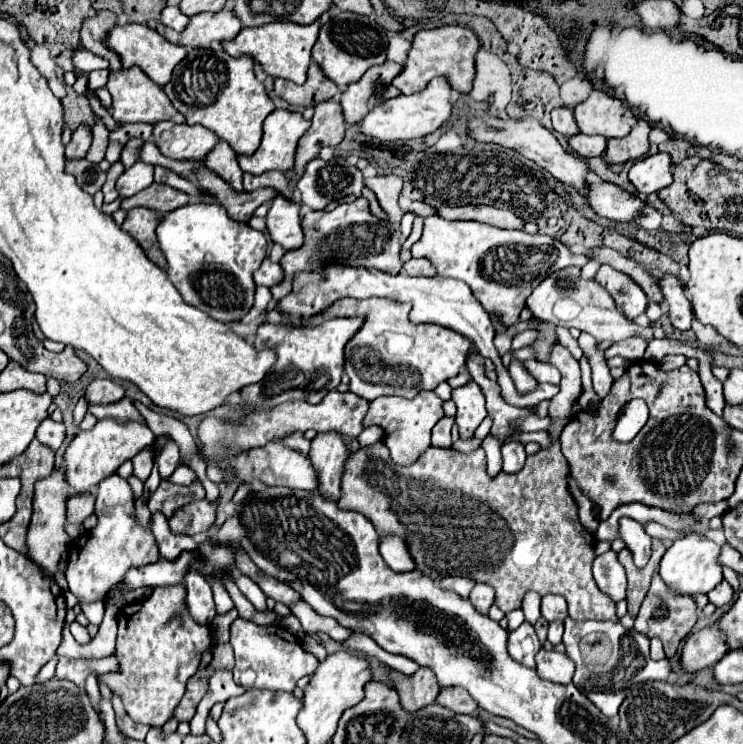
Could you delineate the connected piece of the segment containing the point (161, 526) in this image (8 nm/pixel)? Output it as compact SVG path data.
M152 513L152 535L158 541L160 547L160 555L168 561L176 561L182 553L192 553L192 561L190 561L190 569L204 573L204 560L206 552L200 538L189 535L174 535L170 531L168 519L160 513Z

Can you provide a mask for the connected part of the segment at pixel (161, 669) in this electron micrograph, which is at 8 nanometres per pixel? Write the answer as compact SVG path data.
M184 585L156 587L152 595L148 595L148 599L122 605L116 617L118 617L116 659L120 661L122 673L98 675L98 681L106 683L112 691L116 691L122 697L124 707L134 721L148 723L152 727L162 727L172 717L176 705L180 703L184 689L186 689L186 681L196 673L200 665L200 657L214 643L212 629L210 625L202 625L190 617L188 607L186 607L186 597L184 597Z

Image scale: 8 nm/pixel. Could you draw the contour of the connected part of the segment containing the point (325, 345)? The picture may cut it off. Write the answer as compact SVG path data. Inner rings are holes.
M328 265L328 269L324 269L324 273L296 273L296 281L292 283L292 293L288 297L282 297L276 307L272 311L266 313L264 321L260 323L258 327L258 335L256 335L256 349L264 349L264 347L270 347L278 353L278 359L276 363L272 365L268 377L264 381L258 381L254 385L248 385L246 389L240 391L242 399L244 399L244 407L246 409L256 409L256 407L276 407L284 401L296 401L296 399L302 399L302 401L322 401L322 397L336 389L340 385L340 377L342 377L342 371L344 371L344 345L346 341L350 341L356 331L360 329L360 325L364 323L364 317L346 317L346 319L334 319L334 321L324 321L324 323L318 323L318 325L310 325L308 327L308 319L318 315L318 313L324 313L334 301L342 299L342 297L356 297L356 299L368 299L368 297L384 297L384 299L392 299L392 301L398 301L398 303L412 303L412 321L414 323L438 323L442 327L448 327L464 337L468 337L474 345L476 345L476 351L482 355L482 357L488 357L492 359L492 363L496 365L496 375L498 375L498 385L502 389L502 397L506 403L514 405L514 407L534 407L538 405L540 401L544 399L552 399L560 389L556 385L550 385L550 383L540 383L536 391L532 393L526 393L526 395L520 395L514 387L514 381L510 379L508 375L508 369L502 365L502 359L492 343L494 339L494 327L492 327L492 321L488 317L488 313L484 311L484 307L480 305L480 301L476 301L476 297L472 295L470 287L462 281L456 281L456 279L444 279L444 277L410 277L410 275L388 275L388 273L380 273L378 269L356 269L356 267L350 267L350 265Z

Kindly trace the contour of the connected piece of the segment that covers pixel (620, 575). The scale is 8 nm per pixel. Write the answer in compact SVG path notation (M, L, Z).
M608 551L594 559L592 575L596 581L596 587L606 593L612 601L622 601L626 595L626 573L624 567L618 565L616 553Z

